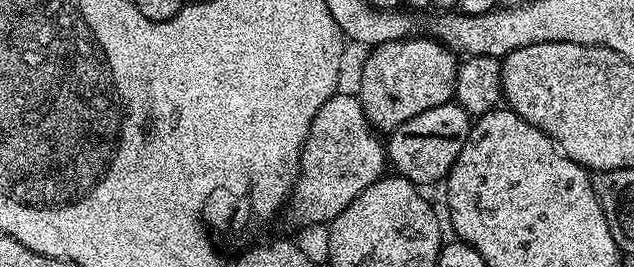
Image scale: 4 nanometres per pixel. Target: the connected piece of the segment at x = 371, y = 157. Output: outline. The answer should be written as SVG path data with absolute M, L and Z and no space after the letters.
M336 91L321 103L321 111L313 115L309 135L303 144L299 174L289 198L291 217L299 225L331 222L365 191L365 187L384 176L389 165L384 142L367 122L358 96L354 92L343 92Z

